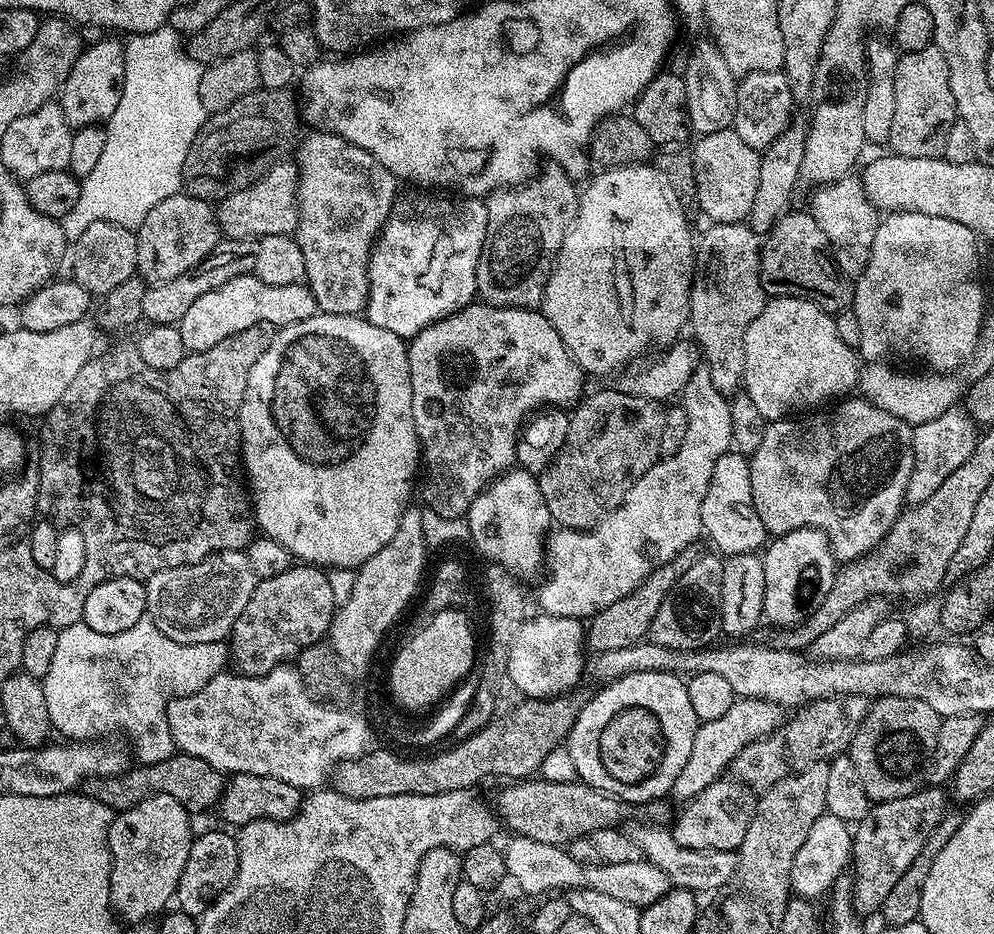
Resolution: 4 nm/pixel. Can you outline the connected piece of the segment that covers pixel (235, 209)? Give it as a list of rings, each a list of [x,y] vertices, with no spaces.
[[[285,158],[265,172],[246,190],[238,190],[219,201],[216,220],[220,231],[229,241],[252,242],[261,236],[282,234],[291,236],[298,222],[298,182],[300,170],[291,159]]]

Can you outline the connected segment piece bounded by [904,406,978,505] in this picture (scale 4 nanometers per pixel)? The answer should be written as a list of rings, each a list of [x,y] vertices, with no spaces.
[[[957,406],[946,410],[946,414],[938,414],[938,418],[930,418],[930,422],[915,425],[912,430],[914,442],[914,470],[910,474],[910,482],[906,486],[905,501],[909,505],[921,504],[974,454],[974,446],[978,439],[978,425],[963,407]]]

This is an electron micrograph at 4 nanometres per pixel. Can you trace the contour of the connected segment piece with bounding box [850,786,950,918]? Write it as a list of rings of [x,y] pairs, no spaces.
[[[928,786],[925,792],[924,789],[917,790],[901,800],[881,800],[869,807],[866,818],[855,825],[852,837],[853,857],[864,856],[860,861],[855,861],[856,873],[852,872],[850,876],[854,910],[861,917],[875,917],[879,913],[882,902],[886,902],[890,890],[894,890],[898,878],[910,870],[910,862],[918,858],[926,838],[930,838],[934,826],[938,826],[949,804],[943,787]]]

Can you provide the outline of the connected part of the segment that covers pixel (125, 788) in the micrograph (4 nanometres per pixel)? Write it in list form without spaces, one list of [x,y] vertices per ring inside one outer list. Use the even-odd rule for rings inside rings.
[[[173,754],[162,762],[153,764],[137,763],[128,771],[117,776],[101,776],[85,780],[82,785],[83,795],[90,800],[97,800],[112,808],[113,813],[124,812],[130,806],[138,806],[146,798],[154,794],[170,794],[170,798],[178,798],[189,813],[204,812],[215,805],[224,792],[225,773],[214,770],[210,762],[202,762],[202,758],[194,758],[183,754]]]

